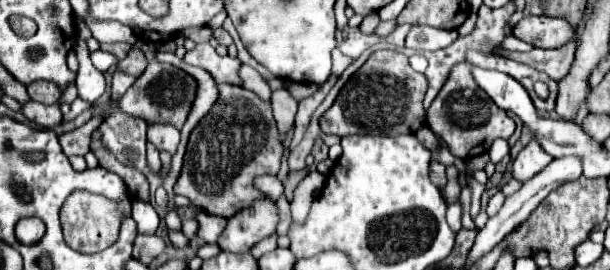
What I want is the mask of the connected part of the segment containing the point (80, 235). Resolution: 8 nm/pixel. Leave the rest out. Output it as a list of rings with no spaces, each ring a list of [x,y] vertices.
[[[74,191],[66,203],[60,209],[60,221],[62,221],[62,231],[64,231],[64,241],[68,247],[82,251],[82,253],[100,253],[108,249],[112,243],[118,241],[118,231],[120,231],[120,221],[126,215],[131,216],[131,201],[106,201],[102,195],[86,193],[86,191]]]

